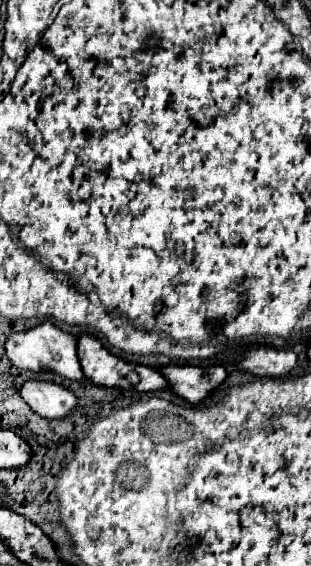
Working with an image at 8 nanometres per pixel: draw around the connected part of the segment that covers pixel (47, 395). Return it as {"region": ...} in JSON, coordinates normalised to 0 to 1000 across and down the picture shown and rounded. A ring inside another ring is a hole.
{"region":[[[119,670],[80,673],[61,687],[61,698],[119,733],[145,740],[196,740],[248,712],[228,691],[170,673],[119,673]]]}

